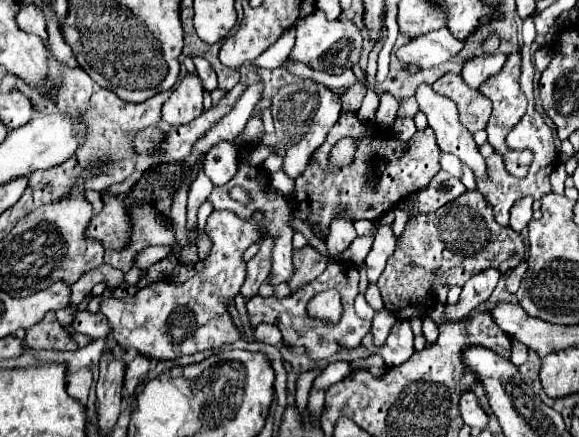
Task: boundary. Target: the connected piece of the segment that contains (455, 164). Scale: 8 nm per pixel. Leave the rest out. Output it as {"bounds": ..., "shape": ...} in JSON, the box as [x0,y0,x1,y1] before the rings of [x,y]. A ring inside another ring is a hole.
{"bounds":[441,152,461,178],"shape":[[[441,152],[441,168],[447,170],[449,174],[453,174],[455,178],[461,176],[461,160],[457,156],[453,156],[453,154]]]}

